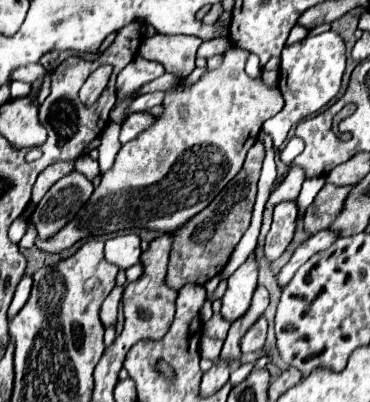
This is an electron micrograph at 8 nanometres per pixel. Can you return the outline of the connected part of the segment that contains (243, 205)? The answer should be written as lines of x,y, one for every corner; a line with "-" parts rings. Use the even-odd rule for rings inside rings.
255,142
247,152
246,162
240,174
208,204
208,208
204,208
204,212
188,220
184,228
178,228
172,232
174,242
172,242
170,262
168,262
168,276
166,276
166,284
172,290
179,291
188,282
206,284
210,278
222,272
232,250
236,248
236,244
240,242
240,238
250,226
262,160
264,160
264,146
260,142

